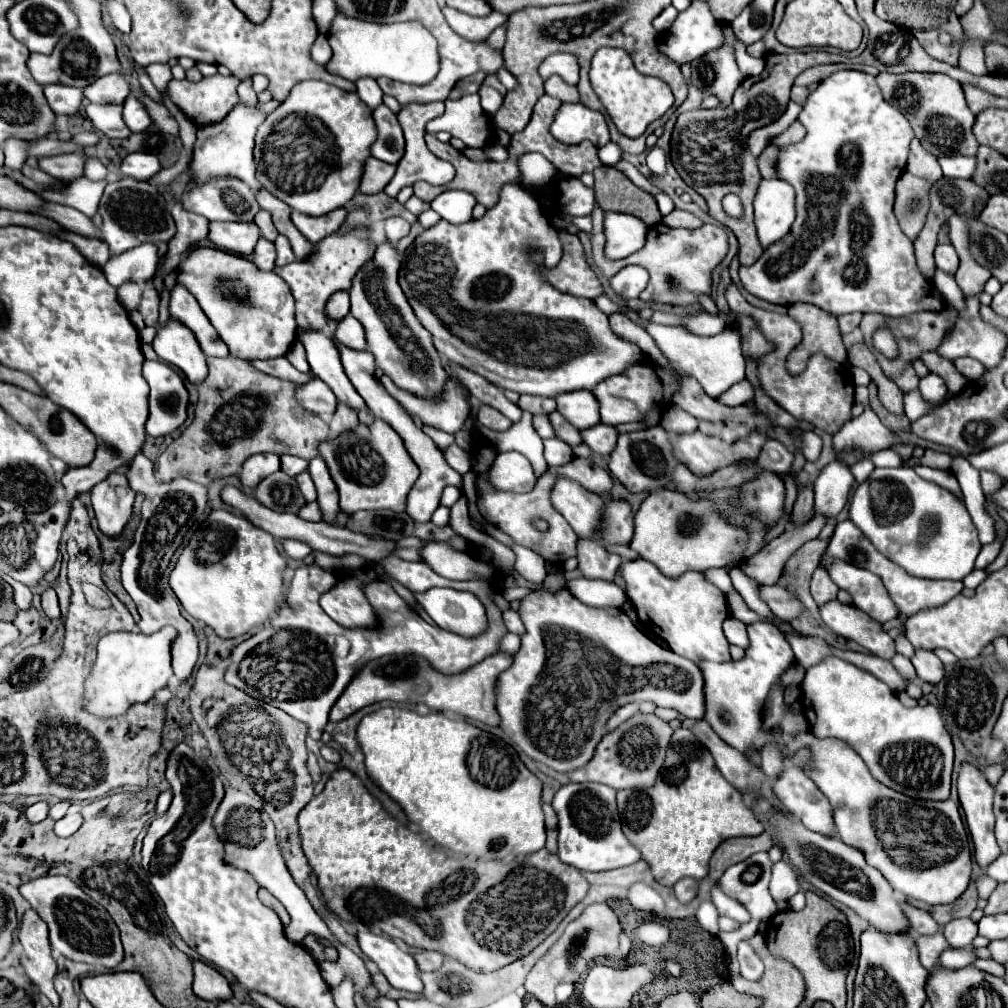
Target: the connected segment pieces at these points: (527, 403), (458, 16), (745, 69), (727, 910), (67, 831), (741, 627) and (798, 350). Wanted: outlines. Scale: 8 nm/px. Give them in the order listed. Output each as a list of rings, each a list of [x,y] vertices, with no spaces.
[[[520,395],[518,407],[524,409],[524,411],[528,411],[528,413],[532,413],[532,415],[538,415],[538,413],[548,415],[548,413],[542,409],[540,401],[542,401],[542,397],[538,397],[538,395]]]
[[[444,7],[442,9],[448,25],[462,37],[470,39],[470,41],[482,41],[486,39],[494,29],[496,25],[504,25],[508,21],[508,15],[504,13],[498,13],[498,11],[492,11],[488,17],[470,17],[458,9],[452,9],[452,7]]]
[[[742,41],[736,43],[736,61],[738,61],[738,67],[740,67],[740,73],[744,77],[752,77],[752,75],[760,75],[764,71],[764,61],[762,59],[756,59],[756,57],[750,57],[746,53],[746,45]]]
[[[714,883],[710,895],[712,895],[712,903],[716,905],[716,909],[718,909],[720,915],[730,917],[730,919],[736,919],[738,923],[748,923],[748,921],[750,921],[750,913],[744,909],[744,905],[740,905],[736,899],[728,897],[728,895],[720,889],[718,883]]]
[[[66,813],[60,821],[54,823],[54,833],[56,833],[58,837],[68,837],[68,835],[72,835],[80,825],[82,825],[82,815],[80,815],[80,813]]]
[[[728,617],[724,621],[724,635],[728,639],[730,645],[738,645],[742,649],[748,649],[750,641],[748,641],[748,633],[746,633],[746,625],[734,617]]]
[[[809,303],[790,305],[788,315],[800,323],[803,334],[802,342],[787,357],[788,373],[804,371],[814,353],[824,353],[838,363],[846,363],[846,347],[836,317]]]

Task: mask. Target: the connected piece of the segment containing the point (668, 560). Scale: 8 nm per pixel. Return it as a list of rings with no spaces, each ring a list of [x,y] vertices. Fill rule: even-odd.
[[[658,489],[652,491],[634,515],[634,537],[630,547],[640,553],[642,559],[652,561],[666,577],[680,577],[686,571],[708,571],[714,567],[726,567],[742,557],[748,545],[748,533],[740,525],[730,525],[720,517],[718,505],[712,499],[700,497],[692,501],[688,495]]]

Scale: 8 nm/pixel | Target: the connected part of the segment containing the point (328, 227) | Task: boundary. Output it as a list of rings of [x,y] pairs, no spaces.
[[[336,209],[328,215],[322,215],[322,217],[312,217],[312,215],[304,215],[304,213],[292,213],[292,221],[294,225],[302,231],[302,235],[312,241],[312,243],[318,243],[322,241],[324,237],[336,233],[340,229],[340,225],[344,223],[346,219],[346,209]]]

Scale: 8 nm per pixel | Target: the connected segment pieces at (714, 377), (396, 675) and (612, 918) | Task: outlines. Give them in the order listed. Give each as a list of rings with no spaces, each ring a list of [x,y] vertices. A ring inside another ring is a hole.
[[[606,295],[598,297],[594,301],[606,315],[612,315],[612,313],[622,313],[626,315],[630,321],[634,321],[636,325],[644,327],[648,331],[648,335],[656,341],[656,345],[660,347],[660,351],[664,353],[664,357],[670,361],[670,365],[682,375],[682,377],[692,377],[696,379],[702,389],[710,395],[710,397],[720,397],[724,391],[728,391],[734,383],[742,381],[746,375],[744,375],[744,369],[746,369],[746,361],[744,361],[744,355],[742,355],[742,347],[740,347],[740,337],[734,329],[726,329],[718,335],[712,335],[712,337],[700,337],[700,335],[692,335],[688,333],[686,329],[682,327],[664,327],[664,325],[656,325],[648,319],[642,319],[638,315],[636,309],[628,307],[628,305],[618,305],[614,303],[612,299],[608,299]]]
[[[496,653],[486,657],[484,661],[468,667],[464,673],[444,675],[436,673],[424,661],[424,657],[414,655],[388,655],[376,661],[368,661],[354,679],[348,683],[346,691],[340,695],[336,705],[330,711],[330,721],[342,721],[356,713],[358,709],[372,705],[376,701],[412,701],[426,703],[432,711],[452,711],[462,717],[482,721],[486,725],[500,725],[500,715],[496,713],[496,683],[498,675],[512,665],[510,653]]]
[[[596,903],[596,905],[586,907],[584,913],[578,919],[568,923],[562,937],[548,949],[548,953],[528,973],[526,983],[524,983],[528,995],[540,999],[546,1007],[554,1007],[556,1005],[554,987],[558,983],[562,983],[562,981],[576,983],[580,979],[580,975],[588,969],[588,963],[594,957],[614,959],[618,955],[618,935],[620,935],[620,931],[622,931],[620,921],[618,921],[616,913],[606,903]]]

